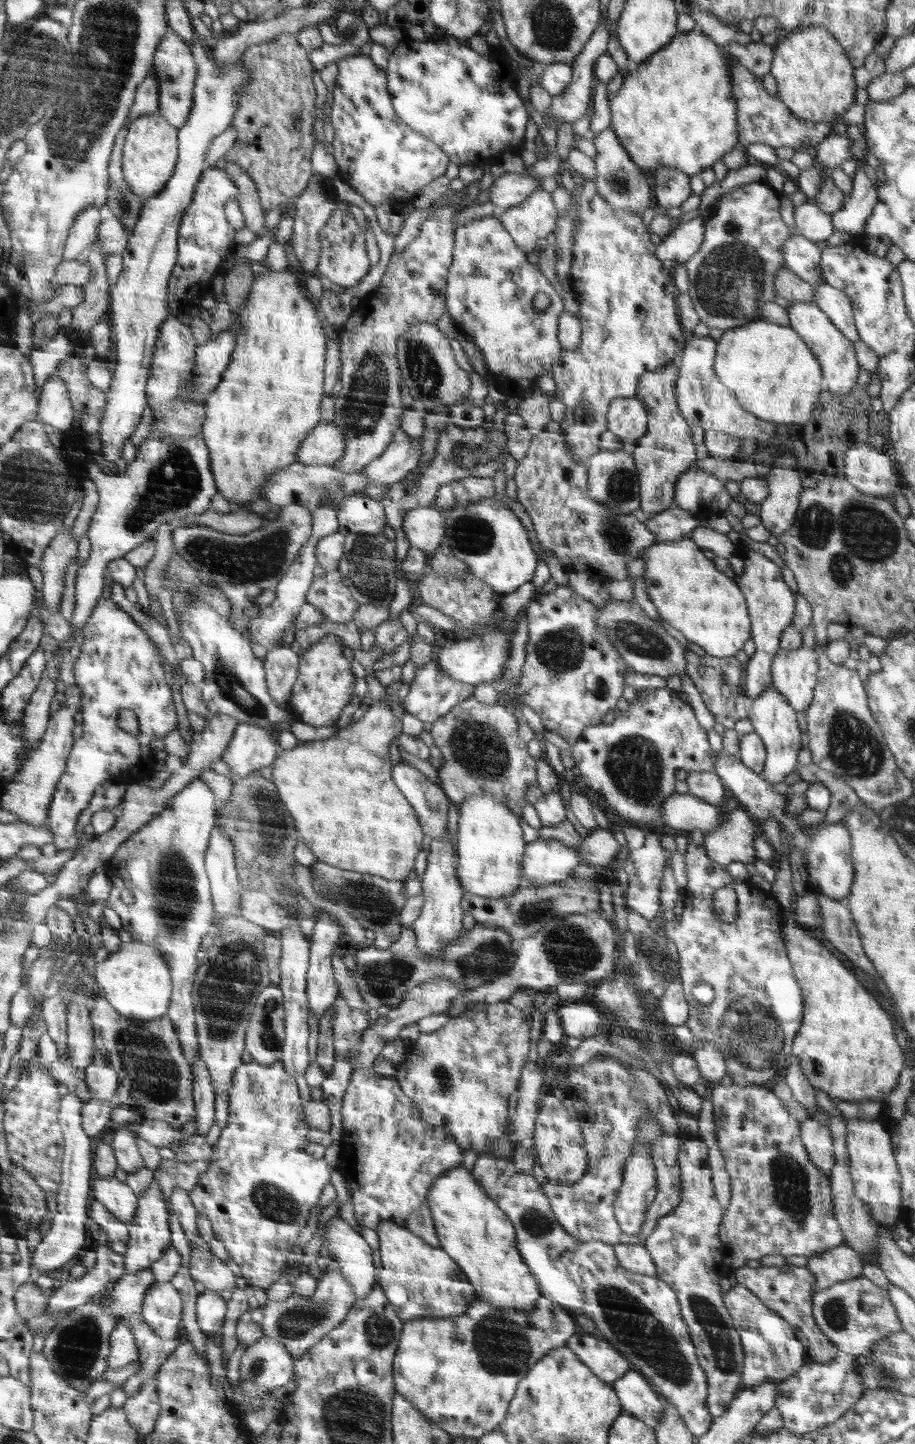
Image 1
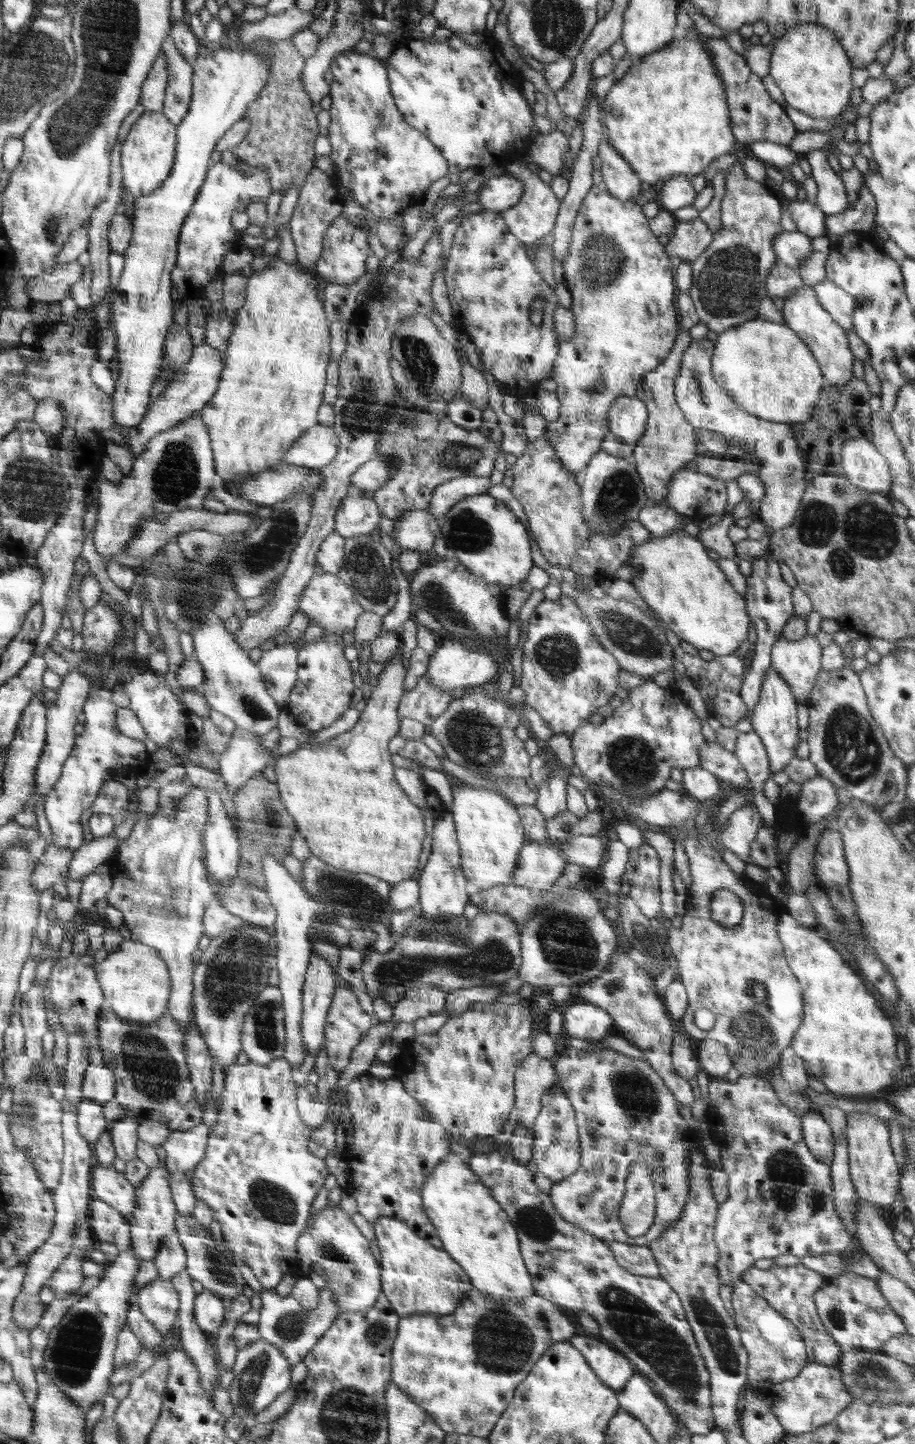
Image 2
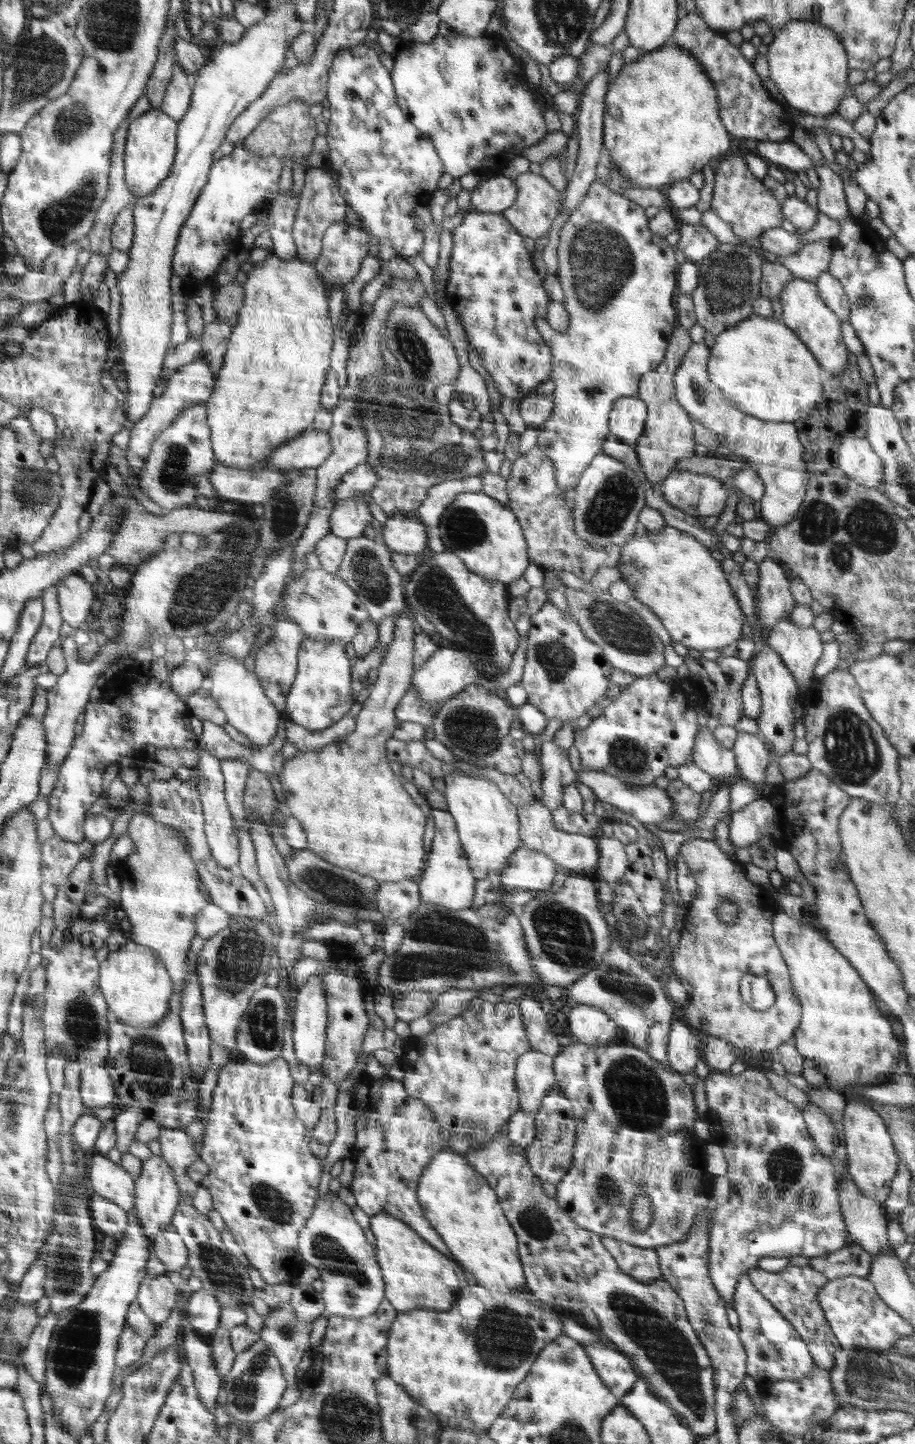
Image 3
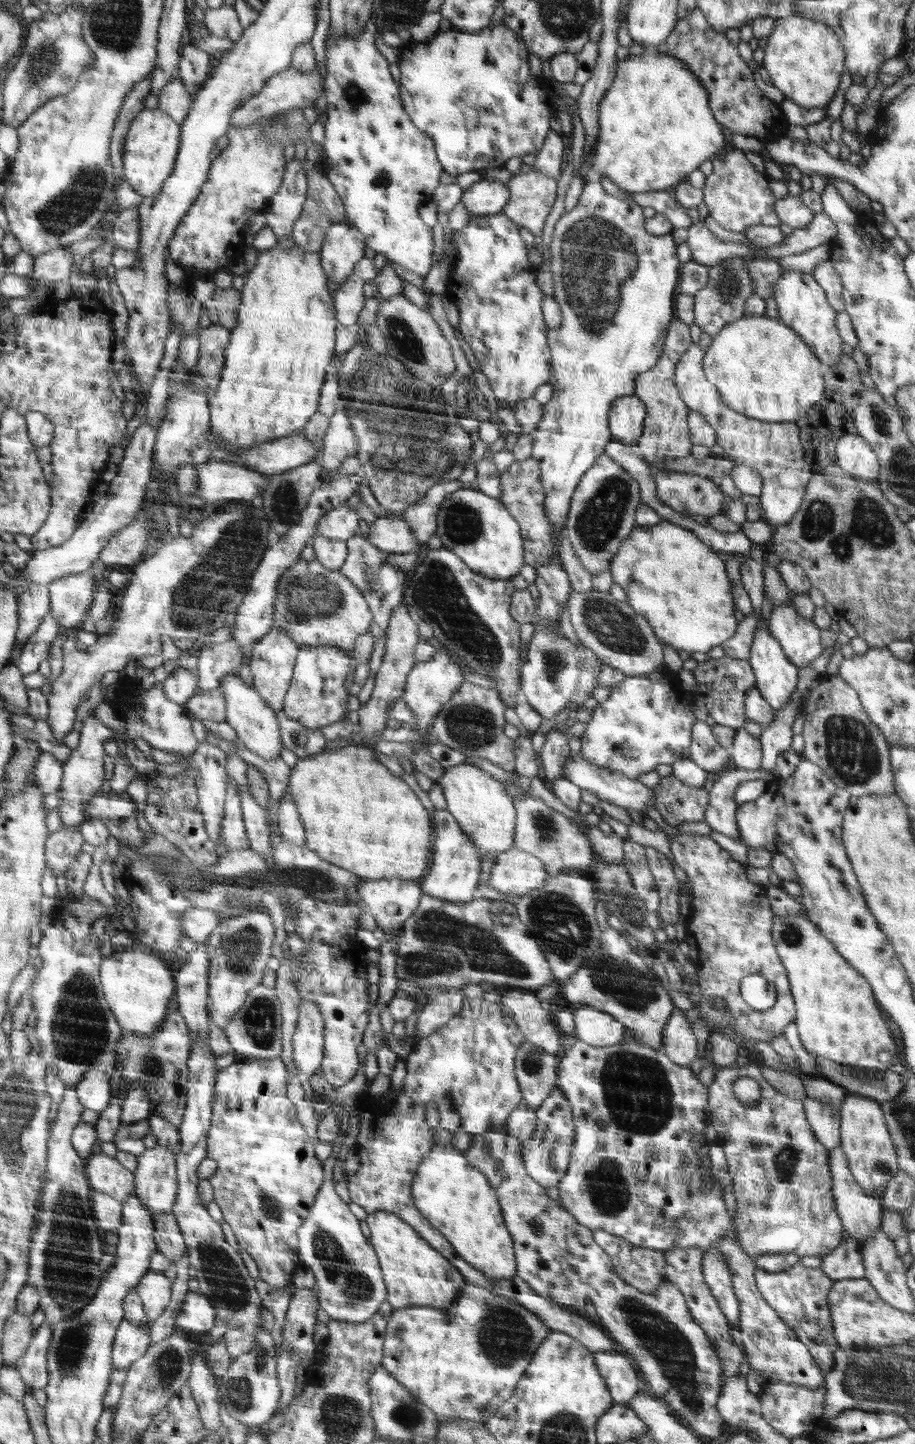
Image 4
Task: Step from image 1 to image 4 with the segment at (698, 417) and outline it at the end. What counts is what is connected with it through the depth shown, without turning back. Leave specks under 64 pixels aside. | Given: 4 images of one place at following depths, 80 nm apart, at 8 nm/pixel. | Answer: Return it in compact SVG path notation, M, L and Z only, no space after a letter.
M698 343L692 344L679 361L675 382L684 402L699 412L715 430L717 443L724 449L724 456L736 465L756 469L763 478L759 504L763 520L778 528L792 521L803 502L807 485L813 475L811 466L803 458L802 444L798 440L798 426L794 422L764 422L732 410L723 401L716 386L708 382L703 369L704 351Z

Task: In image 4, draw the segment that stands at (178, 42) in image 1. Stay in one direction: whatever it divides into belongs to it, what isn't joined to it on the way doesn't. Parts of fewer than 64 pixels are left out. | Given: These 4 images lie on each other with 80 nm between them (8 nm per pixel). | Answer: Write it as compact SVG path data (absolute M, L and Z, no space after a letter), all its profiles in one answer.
M177 77L160 90L158 109L167 111L181 127L190 112L190 100L183 80Z

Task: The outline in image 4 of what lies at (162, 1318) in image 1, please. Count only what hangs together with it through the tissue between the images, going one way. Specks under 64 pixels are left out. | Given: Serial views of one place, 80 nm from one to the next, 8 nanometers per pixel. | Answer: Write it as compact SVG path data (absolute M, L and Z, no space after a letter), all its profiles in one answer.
M149 1270L136 1285L135 1291L141 1298L144 1312L151 1323L158 1320L171 1302L174 1282L164 1273Z

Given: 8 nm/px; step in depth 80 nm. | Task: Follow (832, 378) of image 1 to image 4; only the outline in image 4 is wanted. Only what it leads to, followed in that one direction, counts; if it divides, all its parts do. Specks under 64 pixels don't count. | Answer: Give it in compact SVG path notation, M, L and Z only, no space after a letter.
M783 269L783 275L774 286L774 300L778 304L780 320L790 328L814 351L823 365L834 366L839 362L843 340L837 326L837 312L827 301L826 294L813 277L803 270Z

